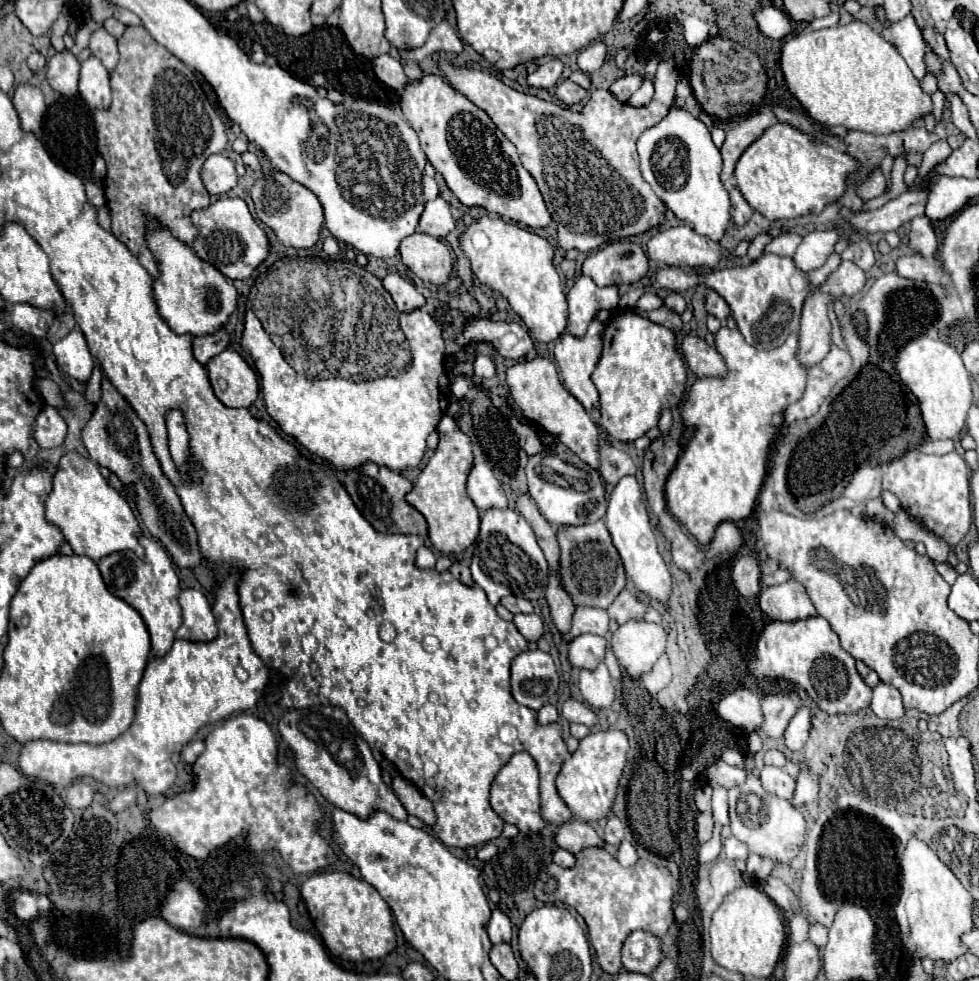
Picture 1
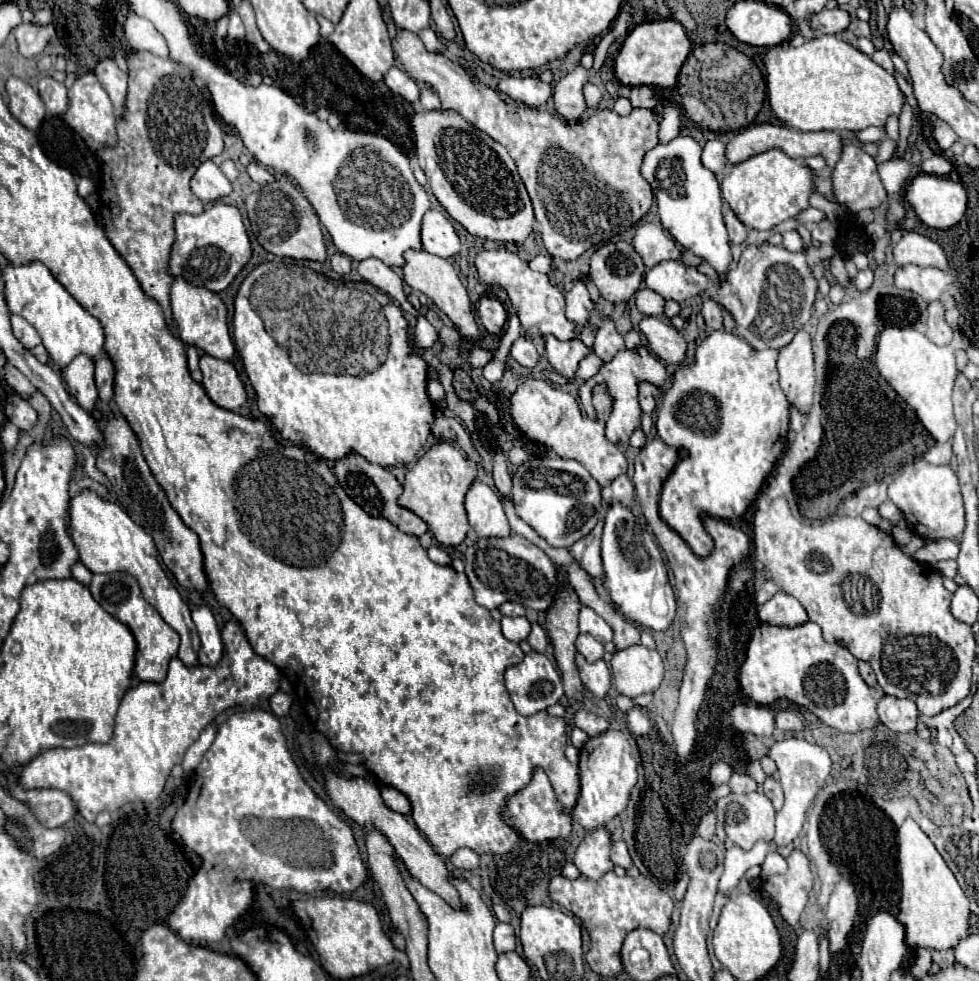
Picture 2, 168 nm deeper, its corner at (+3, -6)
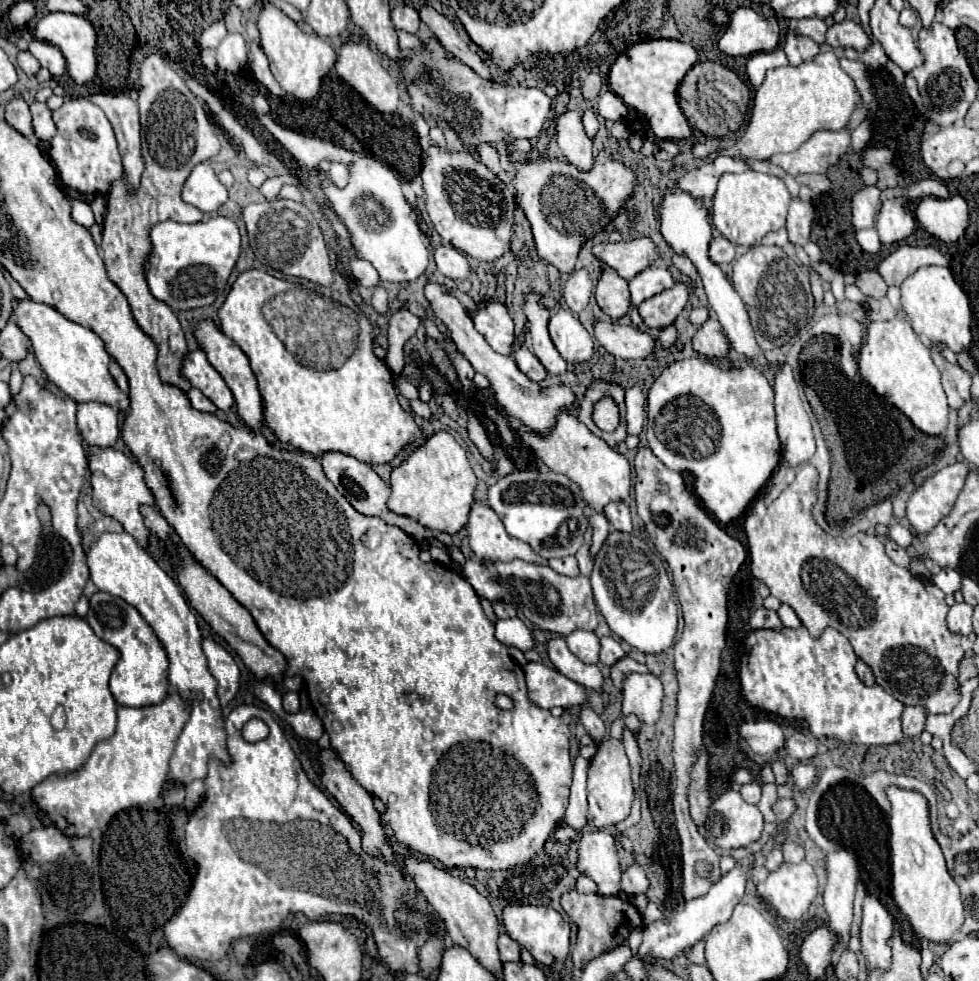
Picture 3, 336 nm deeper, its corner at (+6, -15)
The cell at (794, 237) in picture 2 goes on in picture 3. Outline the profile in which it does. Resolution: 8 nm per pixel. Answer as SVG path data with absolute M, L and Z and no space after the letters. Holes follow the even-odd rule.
M792 200L790 202L786 228L788 228L788 240L794 246L804 246L810 240L812 220L814 220L812 204L806 204L802 200Z

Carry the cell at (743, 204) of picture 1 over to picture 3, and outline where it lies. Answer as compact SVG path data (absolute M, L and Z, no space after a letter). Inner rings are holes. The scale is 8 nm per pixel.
M716 234L714 240L710 242L710 258L716 264L726 266L726 264L730 264L734 260L734 254L736 254L736 246L730 240L726 240L724 236Z

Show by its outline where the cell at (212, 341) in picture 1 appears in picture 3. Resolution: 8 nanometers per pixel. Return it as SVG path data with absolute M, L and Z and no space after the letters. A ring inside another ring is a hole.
M190 388L190 390L188 390L188 398L190 398L190 402L192 402L192 406L194 406L196 410L202 410L202 412L218 412L218 410L214 408L214 404L212 404L198 388Z

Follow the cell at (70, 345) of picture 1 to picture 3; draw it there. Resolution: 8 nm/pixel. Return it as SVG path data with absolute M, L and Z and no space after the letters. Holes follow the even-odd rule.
M78 402L76 422L80 428L82 438L88 444L98 446L114 446L120 430L118 430L118 416L116 412L102 402Z

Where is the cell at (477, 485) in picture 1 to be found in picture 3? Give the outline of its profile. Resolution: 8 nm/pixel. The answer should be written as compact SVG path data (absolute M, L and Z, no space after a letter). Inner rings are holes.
M472 504L466 530L470 538L470 548L478 558L502 562L522 558L526 562L546 564L546 560L542 560L542 556L538 556L526 542L512 538L504 530L500 516L488 504Z

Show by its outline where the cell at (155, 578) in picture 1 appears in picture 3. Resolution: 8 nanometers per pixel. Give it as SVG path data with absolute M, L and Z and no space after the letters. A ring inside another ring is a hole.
M96 592L90 598L90 610L86 616L92 630L108 644L120 650L120 660L110 678L110 690L120 706L150 706L158 704L168 694L168 668L170 660L164 644L152 630L152 626L140 616L140 612L108 592Z

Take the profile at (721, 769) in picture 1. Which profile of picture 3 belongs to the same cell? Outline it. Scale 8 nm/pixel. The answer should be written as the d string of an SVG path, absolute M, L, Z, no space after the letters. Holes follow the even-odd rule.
M744 784L740 788L740 794L742 798L748 802L748 804L758 804L760 802L760 784Z

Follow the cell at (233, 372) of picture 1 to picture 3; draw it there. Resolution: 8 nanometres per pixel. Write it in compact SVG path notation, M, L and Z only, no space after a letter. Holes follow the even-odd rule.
M196 350L184 358L182 374L190 380L192 386L196 386L218 410L228 412L234 404L234 396L230 388L226 386L224 378L208 364L206 354L202 350Z

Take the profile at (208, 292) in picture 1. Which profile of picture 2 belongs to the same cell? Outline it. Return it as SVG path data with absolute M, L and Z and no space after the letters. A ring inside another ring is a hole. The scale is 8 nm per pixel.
M175 277L171 285L171 311L173 311L173 319L179 327L179 337L183 343L195 345L211 357L217 357L229 363L233 361L235 345L227 329L227 309L217 293L211 293L205 287L193 287L185 279Z

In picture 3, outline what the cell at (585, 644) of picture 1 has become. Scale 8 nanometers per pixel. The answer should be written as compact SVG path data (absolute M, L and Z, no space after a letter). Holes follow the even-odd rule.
M576 630L572 634L566 636L566 644L570 648L570 652L580 658L584 664L596 664L598 662L598 638L594 632L586 632L586 630Z

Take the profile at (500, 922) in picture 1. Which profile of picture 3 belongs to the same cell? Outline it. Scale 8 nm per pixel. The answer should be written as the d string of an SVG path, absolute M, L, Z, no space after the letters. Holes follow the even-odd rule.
M502 932L498 938L498 954L500 954L500 962L518 962L520 946L506 932Z

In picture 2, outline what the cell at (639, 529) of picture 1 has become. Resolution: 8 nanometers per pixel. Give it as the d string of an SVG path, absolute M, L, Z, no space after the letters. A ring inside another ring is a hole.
M611 505L605 517L603 541L601 541L601 557L603 557L603 585L609 595L609 601L635 625L643 625L649 631L665 631L675 617L675 595L667 579L665 561L661 551L653 543L649 533L643 533L637 527L637 519L623 505Z

